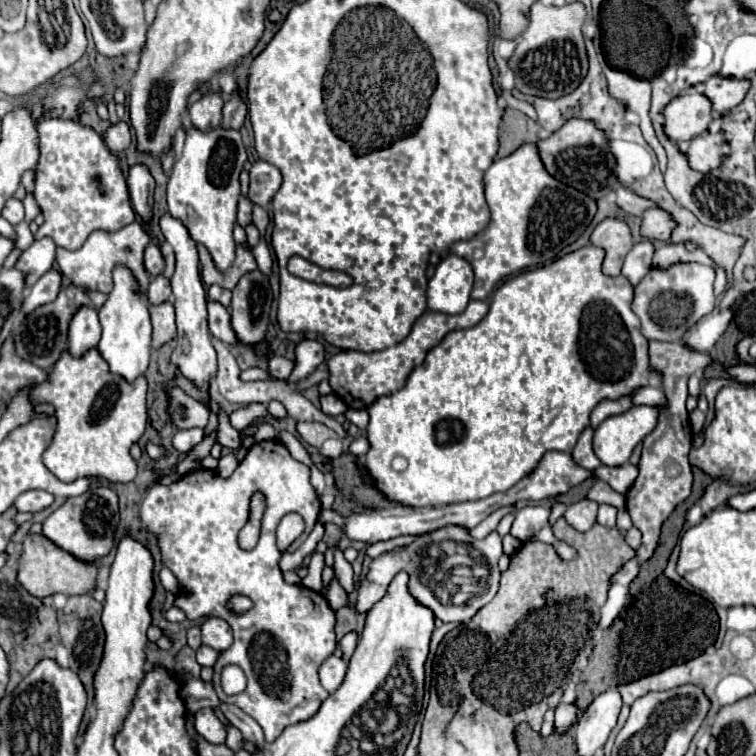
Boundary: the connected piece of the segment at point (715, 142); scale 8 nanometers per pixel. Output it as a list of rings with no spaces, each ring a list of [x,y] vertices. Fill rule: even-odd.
[[[706,133],[704,137],[694,137],[690,143],[690,149],[686,151],[690,167],[706,173],[714,167],[722,165],[722,145],[726,143],[724,133]]]

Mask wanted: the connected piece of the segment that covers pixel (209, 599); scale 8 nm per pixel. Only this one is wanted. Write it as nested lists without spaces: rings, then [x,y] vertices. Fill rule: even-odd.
[[[278,439],[262,441],[258,445],[258,451],[254,443],[254,447],[244,457],[244,461],[238,465],[238,469],[228,479],[222,479],[216,471],[196,469],[168,487],[154,483],[154,487],[148,489],[140,505],[142,521],[148,525],[152,533],[158,535],[158,543],[162,549],[162,563],[176,575],[182,591],[190,595],[188,599],[176,599],[174,605],[180,607],[188,619],[200,619],[202,615],[210,615],[210,617],[220,617],[230,623],[234,631],[234,643],[218,655],[218,661],[214,665],[212,685],[220,701],[240,707],[262,727],[266,741],[274,741],[288,725],[306,721],[316,715],[318,707],[328,697],[328,691],[320,685],[318,667],[324,663],[324,659],[328,659],[336,651],[336,633],[334,633],[336,615],[330,609],[328,601],[320,593],[314,593],[306,589],[304,585],[284,583],[282,573],[278,569],[278,561],[282,553],[276,547],[276,527],[280,519],[288,513],[302,515],[306,523],[304,533],[288,547],[288,553],[292,553],[306,541],[308,533],[314,529],[318,515],[320,515],[320,499],[314,487],[310,485],[308,467],[296,461]],[[256,491],[260,491],[266,497],[266,511],[262,517],[260,541],[252,551],[242,551],[238,547],[238,531],[246,525],[250,517],[250,497]],[[234,595],[250,597],[254,607],[244,613],[234,613],[232,609],[228,609],[228,601]],[[226,665],[238,665],[248,677],[248,687],[242,693],[232,695],[232,697],[228,697],[220,689],[220,673]]]

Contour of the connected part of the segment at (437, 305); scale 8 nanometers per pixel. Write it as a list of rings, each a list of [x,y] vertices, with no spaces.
[[[448,255],[428,283],[428,309],[448,315],[462,313],[470,301],[472,283],[474,271],[470,263],[458,255]]]

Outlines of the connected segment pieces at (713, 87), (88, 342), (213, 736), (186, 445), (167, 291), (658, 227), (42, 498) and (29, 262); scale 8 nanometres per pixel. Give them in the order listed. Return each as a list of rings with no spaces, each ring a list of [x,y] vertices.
[[[722,75],[710,77],[704,85],[706,85],[704,95],[712,101],[714,115],[728,111],[736,107],[738,103],[742,103],[742,99],[746,97],[750,89],[748,79],[734,79],[734,77],[722,77]]]
[[[82,305],[72,321],[70,321],[70,333],[68,333],[68,351],[72,355],[82,355],[88,349],[96,347],[100,339],[100,323],[98,323],[98,311],[92,305]]]
[[[210,707],[200,709],[200,711],[196,711],[194,717],[196,717],[194,727],[196,727],[198,735],[202,735],[208,743],[222,745],[226,741],[226,729],[224,729],[222,721],[214,715],[214,709],[210,709]]]
[[[184,429],[184,431],[178,431],[172,439],[174,447],[180,451],[180,453],[188,453],[194,445],[198,445],[200,441],[204,439],[204,429]]]
[[[158,275],[150,287],[148,287],[148,301],[152,305],[158,305],[158,303],[164,303],[164,301],[170,301],[172,299],[172,289],[170,289],[170,281],[164,277],[164,275]]]
[[[652,207],[642,217],[642,235],[646,239],[660,239],[668,241],[674,231],[674,219],[668,211],[662,211],[662,207]]]
[[[24,493],[22,497],[16,499],[16,509],[38,513],[38,511],[46,509],[48,505],[52,505],[52,501],[54,501],[54,497],[50,493]]]
[[[50,237],[36,239],[18,259],[16,267],[26,273],[26,285],[34,285],[54,263],[56,243]]]

